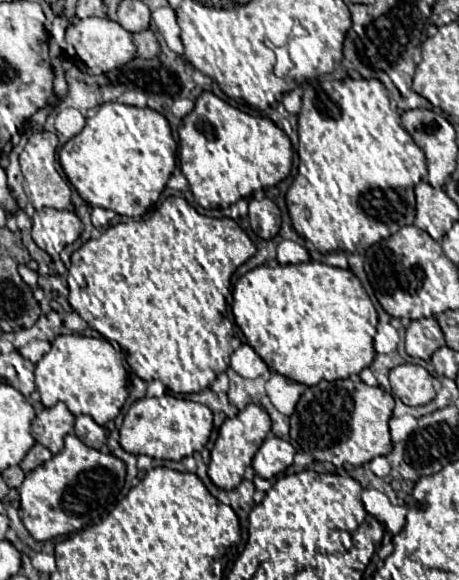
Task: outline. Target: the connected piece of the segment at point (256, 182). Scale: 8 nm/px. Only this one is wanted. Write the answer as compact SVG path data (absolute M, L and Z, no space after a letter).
M203 92L179 126L179 162L195 202L203 208L227 208L253 192L275 186L291 172L293 148L287 134L269 118L241 112L213 92Z

